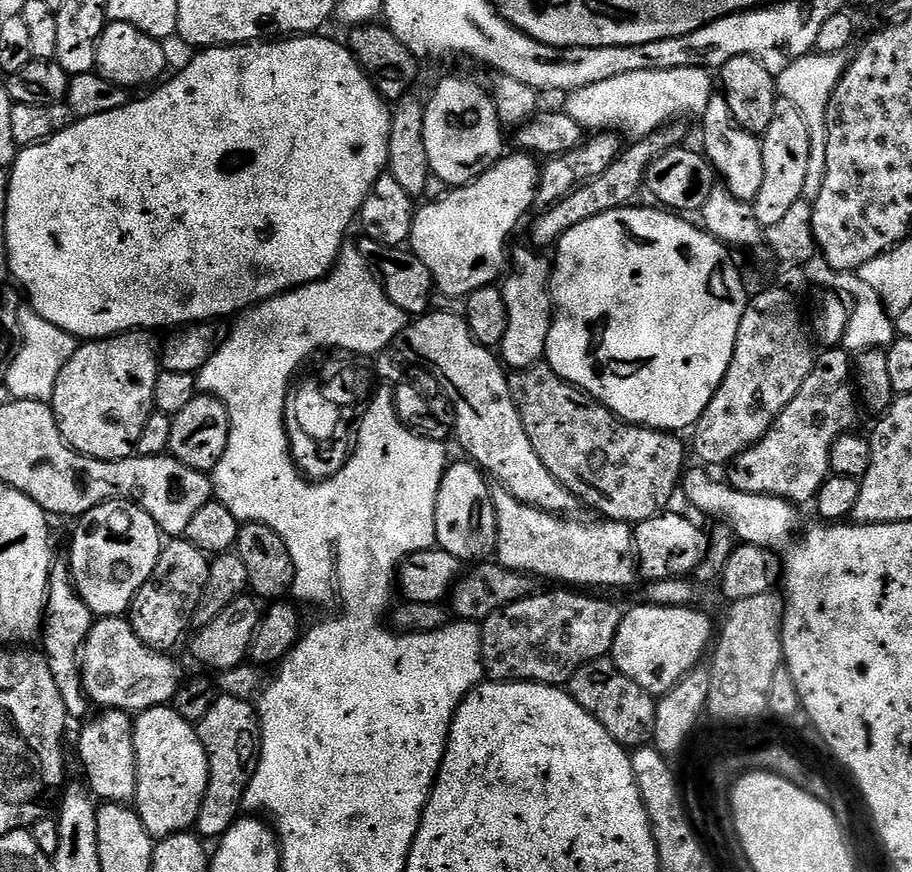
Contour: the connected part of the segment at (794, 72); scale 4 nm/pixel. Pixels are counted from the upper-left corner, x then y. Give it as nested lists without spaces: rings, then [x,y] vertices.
[[[816,52],[798,58],[786,70],[776,76],[776,90],[781,100],[794,102],[802,118],[806,121],[806,130],[810,130],[810,163],[806,170],[806,181],[803,187],[802,198],[814,202],[818,194],[822,194],[822,178],[826,174],[826,106],[830,102],[830,94],[834,86],[842,78],[844,69],[848,66],[849,57],[844,54],[826,54]]]

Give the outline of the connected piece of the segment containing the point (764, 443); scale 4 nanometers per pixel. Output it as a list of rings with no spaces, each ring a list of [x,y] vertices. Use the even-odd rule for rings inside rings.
[[[828,346],[823,351],[821,356],[819,353],[813,359],[810,374],[806,382],[802,382],[802,390],[798,390],[798,394],[790,398],[790,402],[784,407],[782,414],[778,414],[770,430],[766,430],[764,437],[754,446],[736,457],[730,468],[732,473],[726,476],[726,482],[733,492],[777,496],[797,506],[803,506],[807,500],[808,503],[815,501],[816,492],[830,475],[828,463],[834,442],[838,437],[855,429],[852,427],[856,424],[856,400],[858,404],[858,392],[854,387],[853,357],[840,346]]]

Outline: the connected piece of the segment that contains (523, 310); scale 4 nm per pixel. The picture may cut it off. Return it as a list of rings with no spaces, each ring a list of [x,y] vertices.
[[[528,248],[518,249],[513,256],[511,253],[510,260],[511,263],[512,260],[516,263],[516,269],[512,273],[509,271],[502,280],[508,325],[498,349],[498,356],[512,370],[532,368],[545,359],[548,350],[548,335],[554,319],[551,281],[553,265],[549,261],[547,264],[540,257],[543,255],[539,251]]]

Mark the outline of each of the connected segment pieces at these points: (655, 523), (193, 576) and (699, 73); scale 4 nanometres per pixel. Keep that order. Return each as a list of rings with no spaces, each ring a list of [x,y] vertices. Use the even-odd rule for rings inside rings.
[[[661,511],[659,516],[646,518],[646,522],[635,525],[632,543],[636,550],[639,575],[645,581],[665,580],[675,576],[687,577],[704,558],[706,532],[703,532],[694,521],[672,511]]]
[[[172,538],[160,549],[158,566],[154,574],[138,590],[132,600],[130,623],[138,638],[153,650],[172,650],[180,635],[190,628],[192,614],[200,604],[203,588],[206,586],[209,557],[202,550],[183,538]]]
[[[675,68],[674,70],[638,70],[634,74],[621,74],[618,78],[609,78],[607,82],[594,82],[594,86],[579,88],[577,92],[567,93],[566,111],[574,122],[578,122],[589,133],[595,134],[605,130],[627,138],[643,138],[651,132],[679,121],[680,116],[702,118],[710,98],[714,94],[714,76],[707,68]]]

